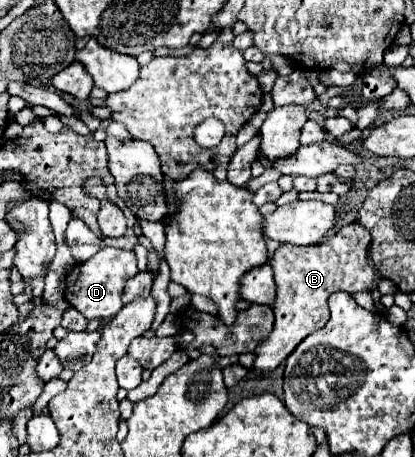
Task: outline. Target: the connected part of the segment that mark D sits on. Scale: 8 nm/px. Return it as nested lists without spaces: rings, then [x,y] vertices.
[[[103,247],[99,249],[89,261],[79,263],[65,279],[67,289],[65,289],[65,299],[69,301],[71,307],[75,307],[81,315],[85,315],[87,321],[93,319],[111,319],[121,311],[121,295],[123,287],[129,277],[133,277],[138,272],[137,259],[133,251],[121,251],[113,247]]]

